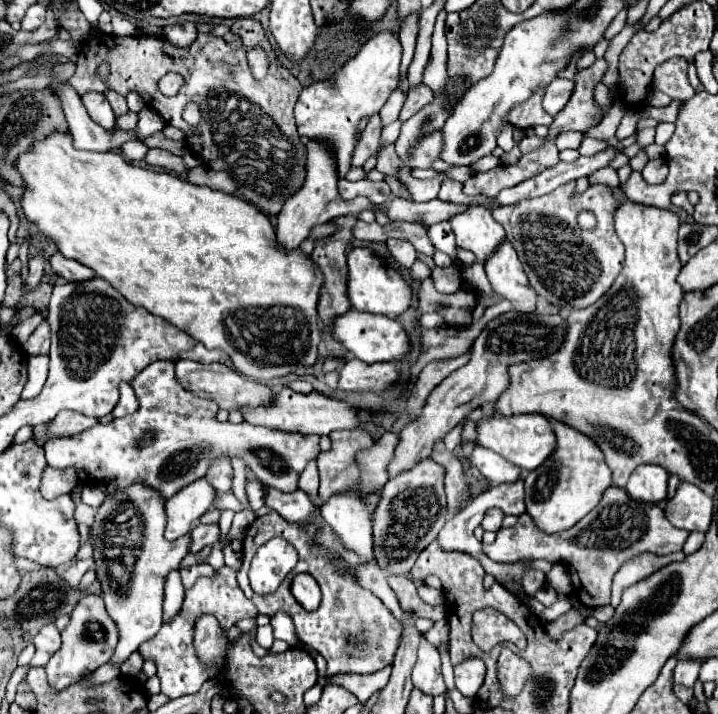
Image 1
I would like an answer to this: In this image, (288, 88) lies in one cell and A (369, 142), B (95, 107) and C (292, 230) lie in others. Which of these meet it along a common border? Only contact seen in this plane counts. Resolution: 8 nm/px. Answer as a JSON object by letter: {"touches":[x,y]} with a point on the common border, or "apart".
{"A":"apart","B":{"touches":[92,91]},"C":{"touches":[301,184]}}

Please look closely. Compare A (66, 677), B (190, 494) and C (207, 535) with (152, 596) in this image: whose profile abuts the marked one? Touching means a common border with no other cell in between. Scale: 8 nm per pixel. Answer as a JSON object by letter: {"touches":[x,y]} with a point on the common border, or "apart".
{"A":{"touches":[113,623]},"B":{"touches":[165,526]},"C":{"touches":[189,544]}}

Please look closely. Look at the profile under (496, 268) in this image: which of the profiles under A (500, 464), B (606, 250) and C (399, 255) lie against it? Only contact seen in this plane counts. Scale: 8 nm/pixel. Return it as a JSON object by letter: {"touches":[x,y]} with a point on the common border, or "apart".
{"A":"apart","B":{"touches":[523,268]},"C":"apart"}

